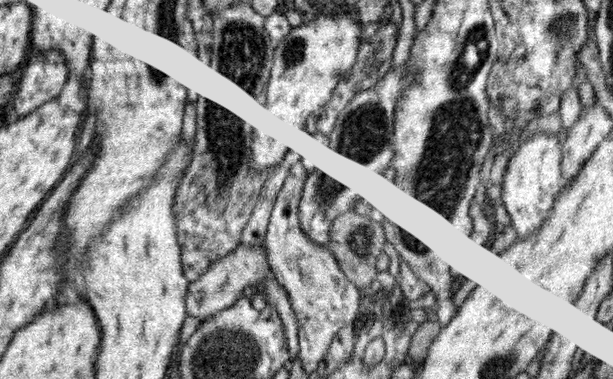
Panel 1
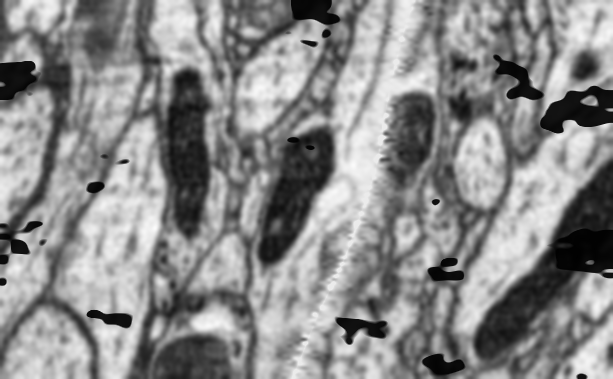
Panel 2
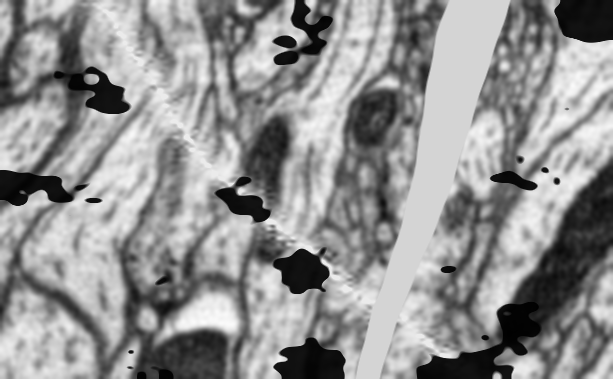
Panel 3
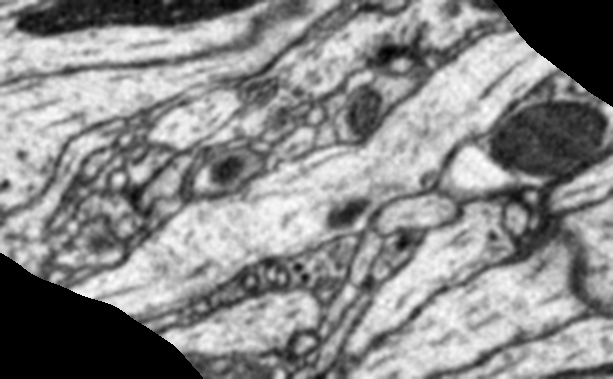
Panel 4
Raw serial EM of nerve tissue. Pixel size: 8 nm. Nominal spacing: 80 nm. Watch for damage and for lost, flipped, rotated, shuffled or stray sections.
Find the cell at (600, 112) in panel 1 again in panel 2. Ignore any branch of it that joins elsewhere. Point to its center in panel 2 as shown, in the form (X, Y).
(524, 136)

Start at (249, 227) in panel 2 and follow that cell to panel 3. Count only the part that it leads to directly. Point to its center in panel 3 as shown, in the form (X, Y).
(231, 151)

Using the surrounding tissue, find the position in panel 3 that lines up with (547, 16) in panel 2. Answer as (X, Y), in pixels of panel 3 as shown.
(548, 33)

